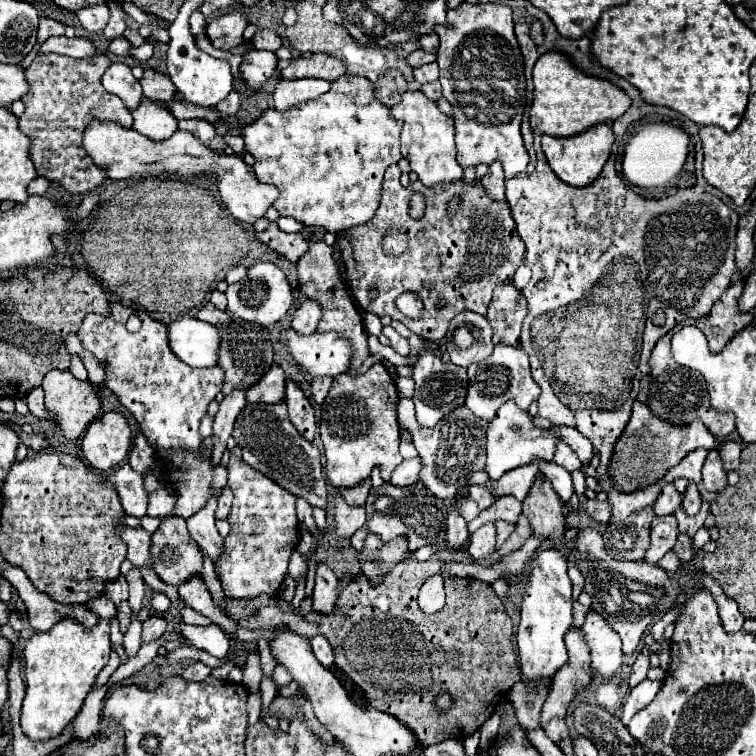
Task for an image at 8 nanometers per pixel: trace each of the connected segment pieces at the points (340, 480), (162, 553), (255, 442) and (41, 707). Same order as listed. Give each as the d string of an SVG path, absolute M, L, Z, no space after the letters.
M374 363L370 371L364 375L338 375L332 381L330 393L322 403L322 415L320 415L320 437L324 445L324 455L326 455L326 475L330 483L338 489L354 487L362 479L370 477L370 471L374 467L382 469L382 479L390 481L390 473L396 469L396 465L402 463L402 457L398 453L398 443L400 443L400 427L396 421L396 407L394 403L398 401L398 391L392 383L392 377L388 369L382 363Z
M168 517L156 533L152 533L154 571L168 585L182 585L202 575L202 551L190 537L182 517Z
M284 401L278 405L248 403L236 419L232 437L242 447L244 461L250 463L254 469L276 481L292 495L304 497L312 507L320 509L328 507L328 487L322 475L320 451L316 449L314 443L306 441L290 423Z
M64 619L48 633L36 633L26 641L26 695L20 711L20 727L32 741L48 741L58 737L64 727L78 715L86 695L108 663L110 657L110 621L100 619L94 631L78 627L78 623Z

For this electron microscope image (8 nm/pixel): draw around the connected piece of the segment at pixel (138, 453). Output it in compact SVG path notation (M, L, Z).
M136 431L134 433L134 445L130 449L130 459L128 459L130 467L134 471L138 471L140 475L146 475L146 469L154 463L154 457L156 457L154 455L154 449L148 445L144 433L142 431Z

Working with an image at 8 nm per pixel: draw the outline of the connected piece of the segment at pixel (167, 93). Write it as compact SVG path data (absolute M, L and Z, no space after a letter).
M152 69L144 71L140 85L144 89L144 97L150 101L172 101L176 97L174 83L170 79L162 79L162 73L156 73Z

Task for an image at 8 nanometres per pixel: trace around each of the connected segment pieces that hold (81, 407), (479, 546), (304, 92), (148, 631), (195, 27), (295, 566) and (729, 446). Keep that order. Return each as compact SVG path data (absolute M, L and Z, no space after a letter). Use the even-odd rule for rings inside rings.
M58 369L48 371L42 383L42 389L46 393L46 407L58 415L58 427L62 429L66 439L78 439L102 409L100 391L88 381L74 379L70 371L58 371Z
M486 523L486 525L482 525L478 531L474 531L470 535L468 553L474 559L488 557L488 555L494 553L494 545L496 545L496 527L494 527L494 523Z
M280 79L276 83L276 89L272 91L274 107L278 111L286 111L290 109L290 105L316 99L328 89L330 89L330 83L324 79Z
M152 615L144 621L144 631L142 631L142 641L144 643L150 643L152 639L158 639L164 635L166 631L166 625L168 621L164 617L158 617L158 615Z
M194 11L190 15L190 31L198 35L198 33L204 33L204 29L206 29L206 17L200 11Z
M294 551L294 553L290 555L288 573L290 573L294 579L298 579L298 577L304 577L304 575L306 575L306 563L304 563L304 559L300 557L300 553L298 553L298 551Z
M726 441L718 453L722 457L724 463L724 471L734 471L740 463L740 451L742 451L742 443L740 441Z

